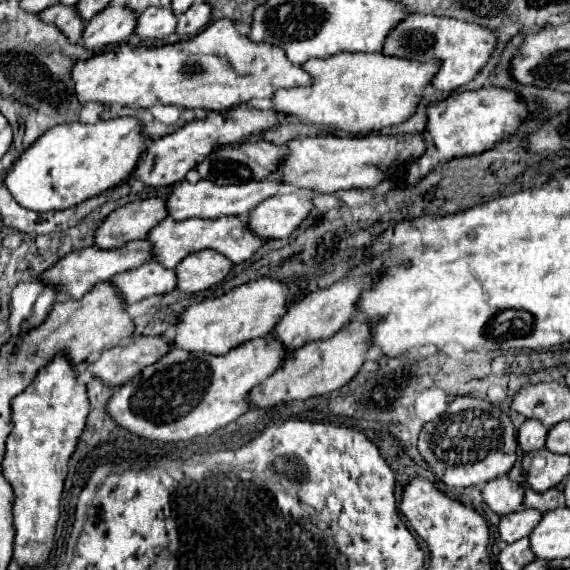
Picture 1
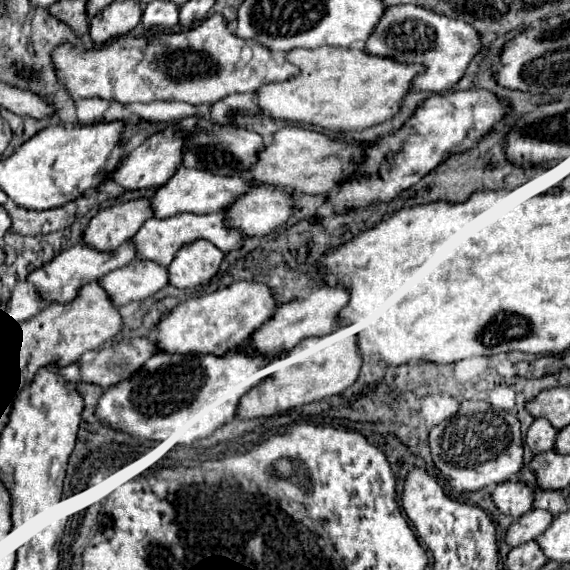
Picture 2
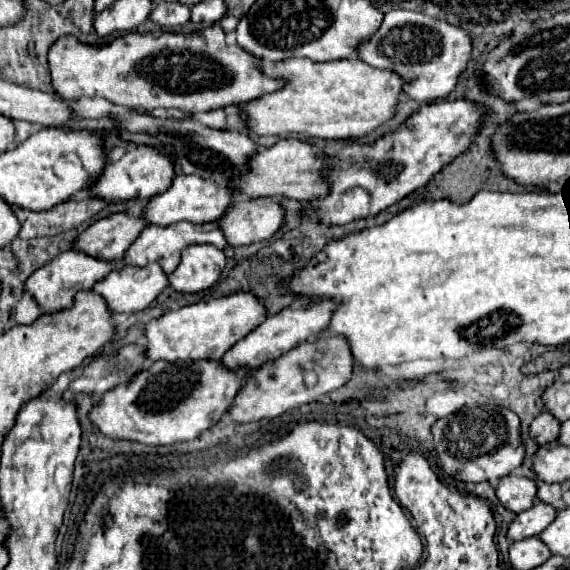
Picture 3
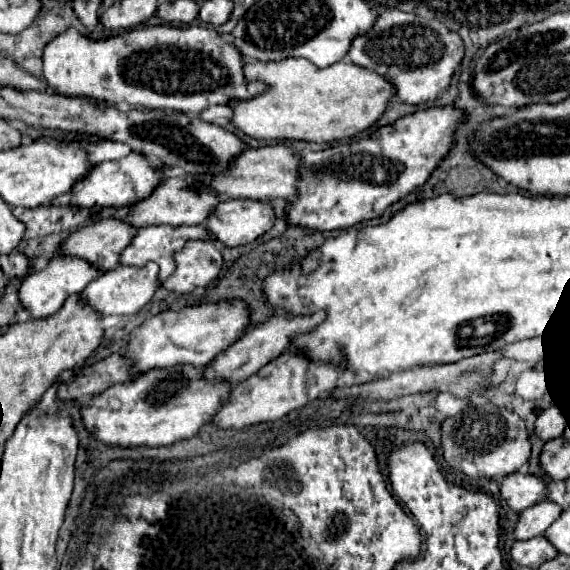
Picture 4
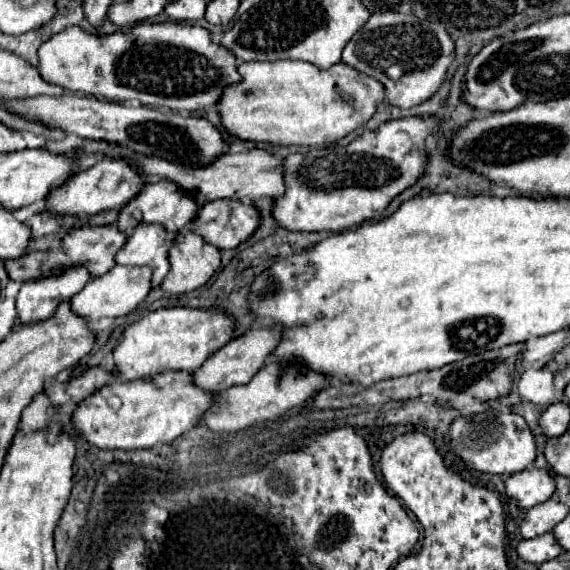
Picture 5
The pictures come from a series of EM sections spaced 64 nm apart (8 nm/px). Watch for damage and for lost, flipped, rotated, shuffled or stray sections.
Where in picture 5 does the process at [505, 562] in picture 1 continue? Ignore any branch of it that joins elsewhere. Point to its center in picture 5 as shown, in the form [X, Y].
[543, 548]

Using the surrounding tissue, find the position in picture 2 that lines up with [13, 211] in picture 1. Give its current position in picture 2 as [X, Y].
[12, 210]

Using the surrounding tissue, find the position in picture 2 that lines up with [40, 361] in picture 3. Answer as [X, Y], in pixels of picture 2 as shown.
[37, 357]

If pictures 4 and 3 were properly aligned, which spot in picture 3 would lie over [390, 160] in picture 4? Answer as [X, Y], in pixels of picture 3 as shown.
[390, 160]

